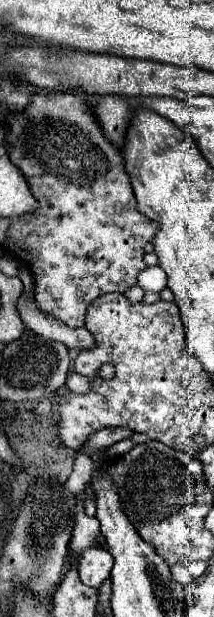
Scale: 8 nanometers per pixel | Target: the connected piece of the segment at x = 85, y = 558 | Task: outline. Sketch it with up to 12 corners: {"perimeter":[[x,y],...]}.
{"perimeter":[[100,546],[78,556],[80,580],[98,588],[110,576],[112,554]]}

